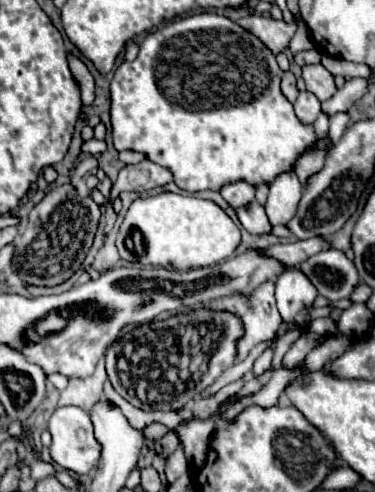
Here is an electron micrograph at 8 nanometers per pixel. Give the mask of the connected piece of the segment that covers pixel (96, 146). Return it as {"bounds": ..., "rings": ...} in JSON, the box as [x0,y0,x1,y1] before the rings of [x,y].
{"bounds":[81,138,107,156],"rings":[[[93,138],[93,140],[89,140],[89,142],[83,142],[81,150],[83,150],[83,152],[89,152],[89,154],[93,154],[93,156],[97,156],[97,154],[103,154],[103,152],[107,150],[107,144]]]}

